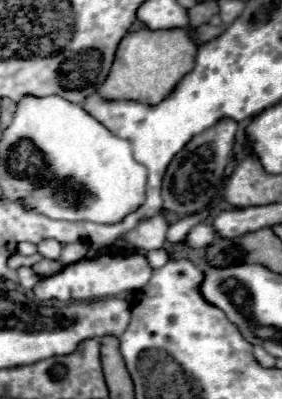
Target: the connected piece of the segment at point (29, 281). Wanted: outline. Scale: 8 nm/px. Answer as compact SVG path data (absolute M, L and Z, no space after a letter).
M19 268L19 284L25 288L25 290L33 290L35 284L41 280L31 268Z

